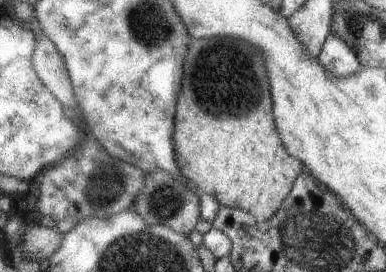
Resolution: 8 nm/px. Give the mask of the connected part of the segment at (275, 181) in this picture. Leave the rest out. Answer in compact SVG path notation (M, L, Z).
M205 38L205 40L195 40L189 46L189 54L185 58L185 78L183 78L183 88L176 102L175 130L173 130L173 146L175 146L175 156L181 170L181 174L195 183L201 191L214 194L222 207L236 207L237 209L249 212L257 221L271 219L285 198L290 194L295 180L305 172L305 166L295 158L287 154L283 142L281 142L279 132L274 121L273 108L271 108L271 94L269 94L269 84L265 78L265 68L263 68L263 54L257 54L259 50L253 48L251 44L243 42L241 38Z

